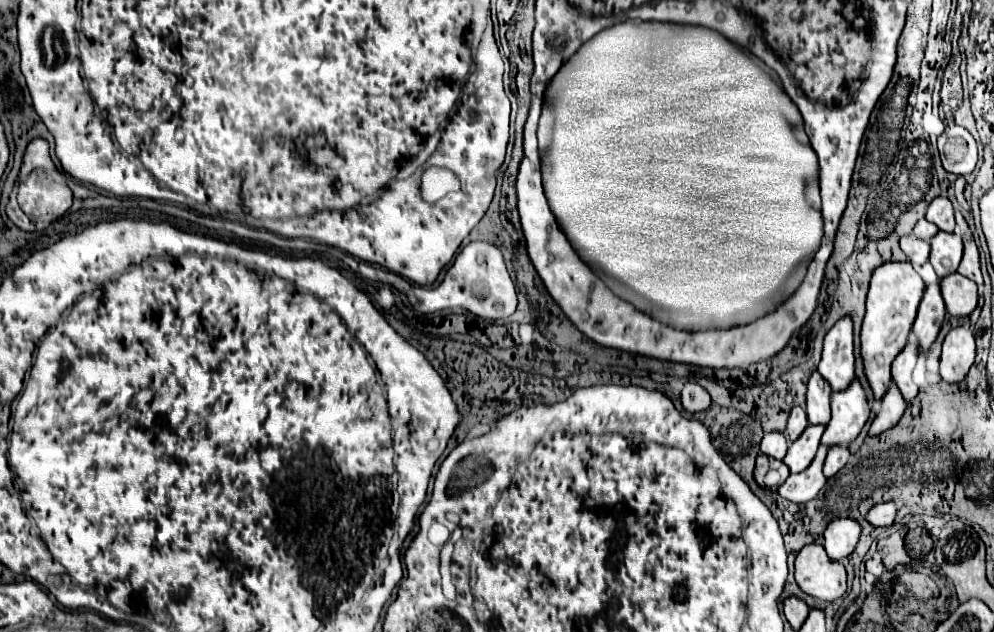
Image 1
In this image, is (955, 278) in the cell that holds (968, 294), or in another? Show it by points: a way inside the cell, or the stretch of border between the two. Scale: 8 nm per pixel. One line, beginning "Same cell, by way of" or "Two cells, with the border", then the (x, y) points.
Same cell, by way of (956, 289)

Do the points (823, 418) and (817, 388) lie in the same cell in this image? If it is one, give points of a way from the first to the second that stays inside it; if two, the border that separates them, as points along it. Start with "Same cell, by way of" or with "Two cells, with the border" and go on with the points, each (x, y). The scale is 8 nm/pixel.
Same cell, by way of (821, 403)

